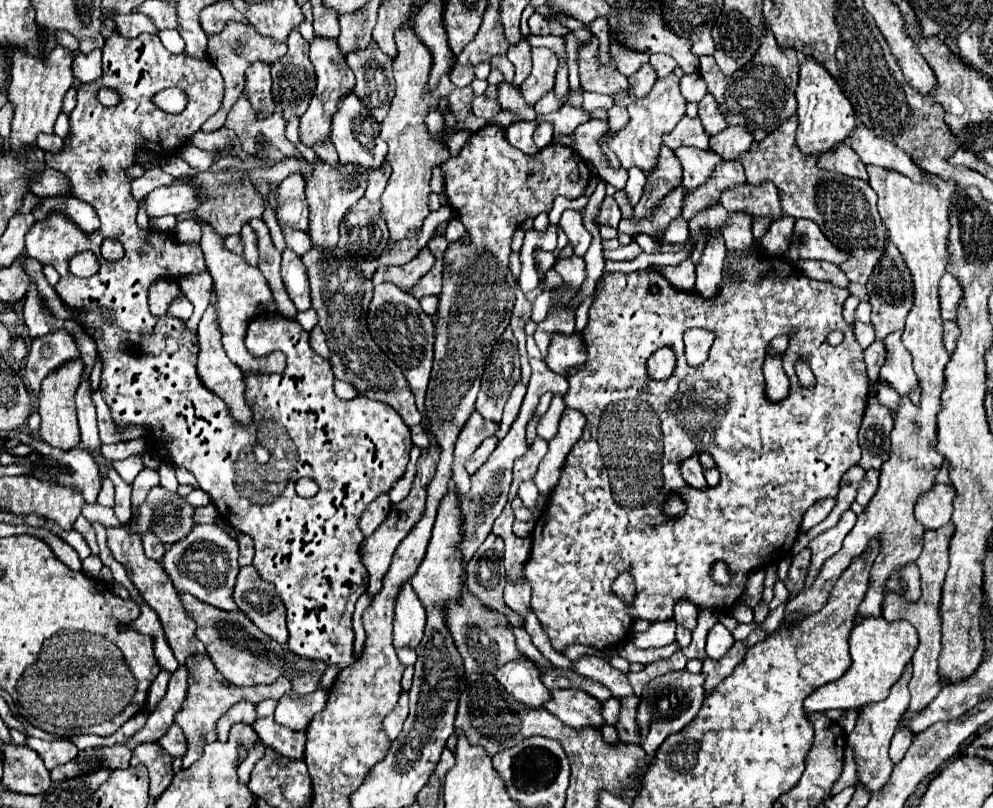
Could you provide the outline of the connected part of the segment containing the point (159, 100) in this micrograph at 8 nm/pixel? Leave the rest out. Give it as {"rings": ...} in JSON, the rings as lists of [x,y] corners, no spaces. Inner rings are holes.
{"rings":[[[163,89],[157,95],[153,95],[153,103],[157,103],[161,111],[181,113],[187,105],[187,97],[181,89]]]}

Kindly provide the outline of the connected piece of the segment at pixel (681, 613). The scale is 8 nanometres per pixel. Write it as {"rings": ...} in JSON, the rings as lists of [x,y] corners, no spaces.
{"rings":[[[679,603],[679,607],[675,607],[675,621],[689,631],[693,631],[697,627],[697,615],[699,615],[699,611],[695,605]]]}

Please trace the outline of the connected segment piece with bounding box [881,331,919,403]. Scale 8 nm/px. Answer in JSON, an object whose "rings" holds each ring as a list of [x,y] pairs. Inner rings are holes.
{"rings":[[[901,331],[891,333],[887,339],[887,363],[881,367],[881,379],[887,379],[899,395],[909,395],[909,401],[919,403],[919,383],[911,367],[911,355],[901,343]]]}

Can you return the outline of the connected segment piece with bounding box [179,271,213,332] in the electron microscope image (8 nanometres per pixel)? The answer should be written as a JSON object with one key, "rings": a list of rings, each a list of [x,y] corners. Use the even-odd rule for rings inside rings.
{"rings":[[[207,271],[195,275],[186,275],[180,279],[179,285],[181,285],[183,293],[189,297],[189,301],[194,306],[193,314],[186,321],[186,325],[188,329],[196,332],[201,317],[209,305],[213,279]]]}

